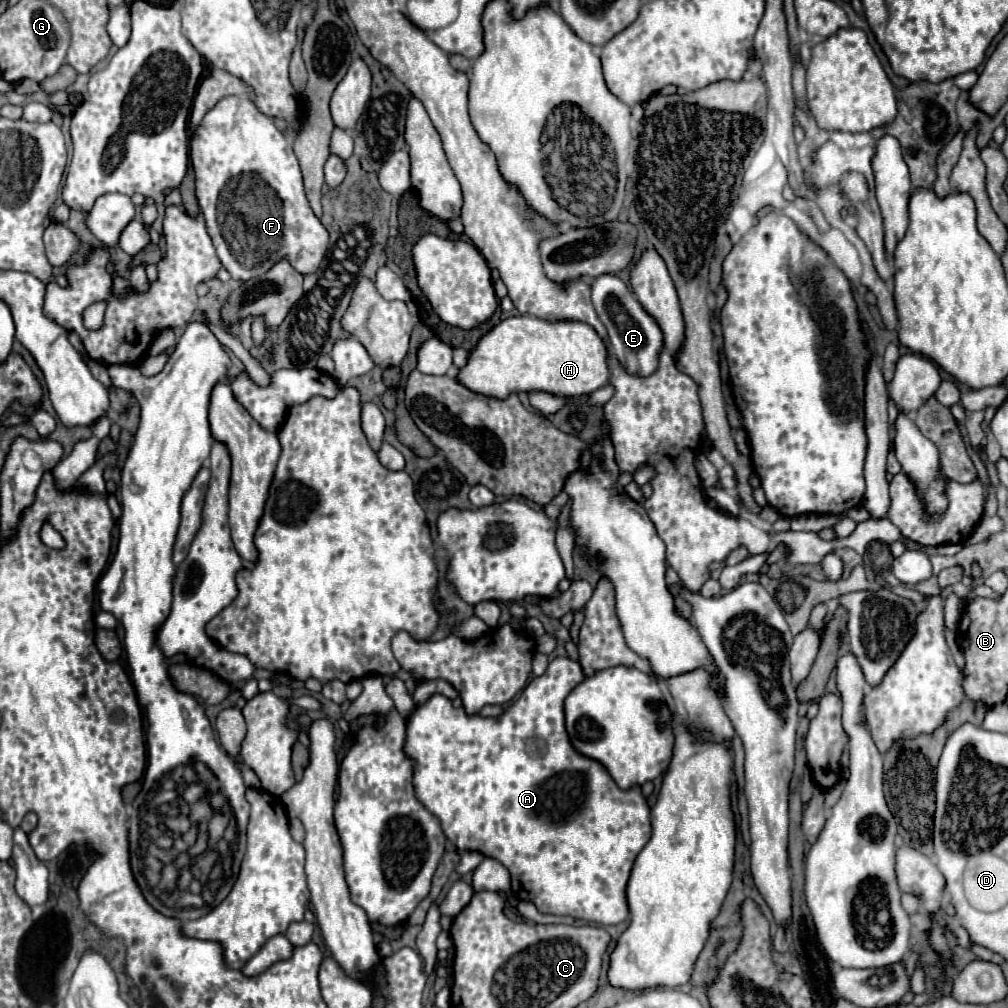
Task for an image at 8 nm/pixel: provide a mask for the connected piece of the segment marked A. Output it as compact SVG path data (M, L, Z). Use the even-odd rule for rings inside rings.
M555 658L549 668L545 670L543 676L533 678L527 688L521 692L519 700L515 700L509 710L505 710L499 718L481 718L479 714L475 716L467 716L463 712L463 708L453 708L451 700L435 694L427 704L423 704L421 708L417 706L415 712L409 716L407 720L407 742L405 742L405 752L407 756L411 756L415 760L415 776L413 776L413 784L415 784L415 792L417 798L425 804L425 808L429 812L433 812L443 826L445 836L457 846L457 850L479 850L481 854L499 860L511 874L511 890L519 900L529 900L537 906L539 912L543 914L557 914L557 916L573 916L579 920L587 920L587 922L595 922L601 926L609 926L609 924L621 924L623 920L627 920L629 916L629 906L627 906L627 882L631 876L631 868L633 862L637 858L637 854L643 850L643 846L649 842L651 836L651 808L645 800L645 796L641 794L641 786L631 786L629 790L621 790L611 774L605 770L603 764L599 764L597 760L591 760L579 752L575 752L567 730L565 730L565 714L563 714L563 702L567 698L567 694L585 680L583 668L579 662L571 660L571 658Z

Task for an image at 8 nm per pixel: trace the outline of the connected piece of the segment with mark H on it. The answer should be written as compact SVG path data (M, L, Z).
M513 316L501 320L493 326L485 336L479 338L477 346L469 352L469 360L463 368L457 370L459 380L471 388L471 392L479 392L483 396L495 396L505 400L511 392L549 392L561 398L569 396L585 396L593 390L605 386L609 382L607 368L607 348L599 334L583 322L547 322L535 316Z

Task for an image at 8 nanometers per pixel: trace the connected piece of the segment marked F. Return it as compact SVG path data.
M227 96L205 114L191 140L191 162L195 170L197 200L207 222L207 232L217 248L223 268L233 280L251 280L267 272L281 258L291 260L293 268L301 274L319 268L329 244L329 232L307 204L299 162L291 144L275 128L273 120L259 112L249 96Z

